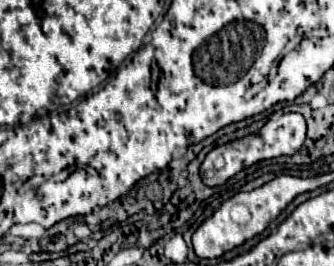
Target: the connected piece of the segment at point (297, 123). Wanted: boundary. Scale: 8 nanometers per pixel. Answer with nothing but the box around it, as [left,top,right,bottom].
[201,112,305,187]

